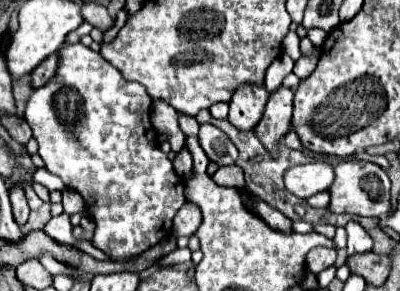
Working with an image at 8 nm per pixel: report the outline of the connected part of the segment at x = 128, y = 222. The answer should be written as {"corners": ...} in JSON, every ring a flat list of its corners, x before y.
{"corners":[[64,44,60,48,60,62,58,62,58,70,56,70,56,76,50,80,50,84,34,90,34,94,30,96,28,100,28,106,26,106,26,122,30,124,32,132,34,132,34,138,38,140,40,144,40,150,38,154,42,156,44,160,44,168,50,172,50,174,56,174,66,188,70,190,76,190,82,198,84,198,84,204,86,204,86,214,94,220,96,228,94,228,94,246,104,250,112,260,122,260,122,258,128,258,128,256,136,256,136,254,142,254,144,250,148,250,150,246,158,244,162,238,170,236,172,232,172,218,174,214,184,206,186,198,184,198,184,180,176,174,174,166,172,166,172,160,160,150,158,146,158,136,156,136,156,130,154,126,150,124,150,104,152,104,152,98,148,96,148,92,144,90,144,86,140,86,138,82,130,82,122,76,122,72,118,68,114,68,108,60,104,60,100,56,100,52,94,52,90,48,86,48,84,44]]}

